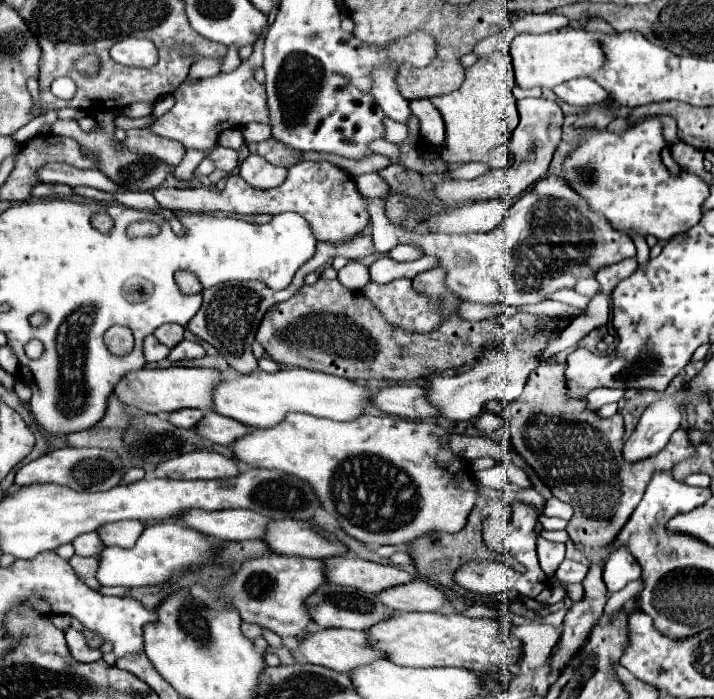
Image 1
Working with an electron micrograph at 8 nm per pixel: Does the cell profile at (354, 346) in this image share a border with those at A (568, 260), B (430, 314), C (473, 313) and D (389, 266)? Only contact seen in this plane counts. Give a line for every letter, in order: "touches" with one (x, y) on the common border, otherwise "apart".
A: touches (445, 284)
B: touches (403, 327)
C: touches (473, 320)
D: touches (424, 271)

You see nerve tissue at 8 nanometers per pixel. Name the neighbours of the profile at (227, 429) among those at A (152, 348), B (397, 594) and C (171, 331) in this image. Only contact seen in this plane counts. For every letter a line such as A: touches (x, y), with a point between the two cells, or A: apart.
A: apart
B: apart
C: apart

